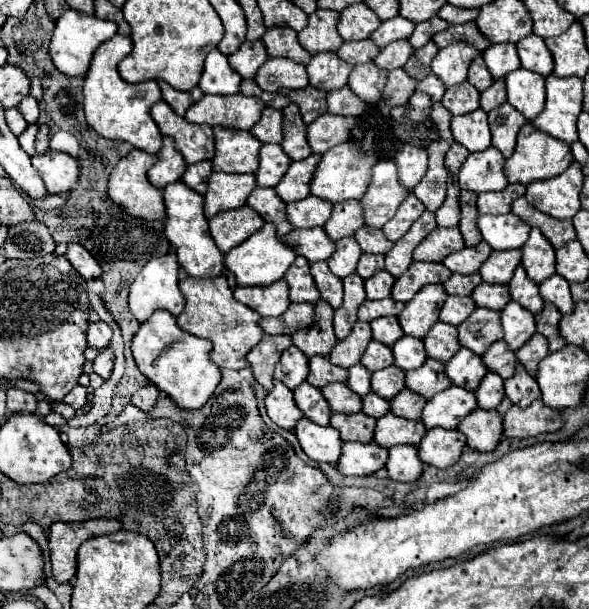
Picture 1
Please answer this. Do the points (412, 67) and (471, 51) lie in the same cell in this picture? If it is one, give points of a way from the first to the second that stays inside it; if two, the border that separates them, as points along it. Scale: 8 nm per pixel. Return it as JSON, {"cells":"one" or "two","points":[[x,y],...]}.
{"cells":"two","points":[[432,73],[431,62],[433,61],[433,58],[435,58],[435,56],[439,53],[440,49]]}

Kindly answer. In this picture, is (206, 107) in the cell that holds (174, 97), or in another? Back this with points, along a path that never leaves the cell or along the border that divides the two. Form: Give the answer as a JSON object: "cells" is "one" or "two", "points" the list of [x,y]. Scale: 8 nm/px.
{"cells":"two","points":[[185,117],[187,110],[190,109],[192,105],[194,105],[194,102]]}

